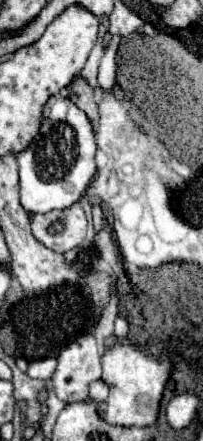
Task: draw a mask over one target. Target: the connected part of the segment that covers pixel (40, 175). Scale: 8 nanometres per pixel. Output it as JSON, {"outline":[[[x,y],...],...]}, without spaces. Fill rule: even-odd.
{"outline":[[[60,94],[52,96],[40,132],[28,150],[16,154],[20,166],[20,202],[24,210],[30,214],[46,214],[50,210],[70,208],[70,204],[78,202],[96,172],[94,154],[96,142],[86,114],[68,98],[62,98]],[[58,102],[64,102],[64,106]]]}

